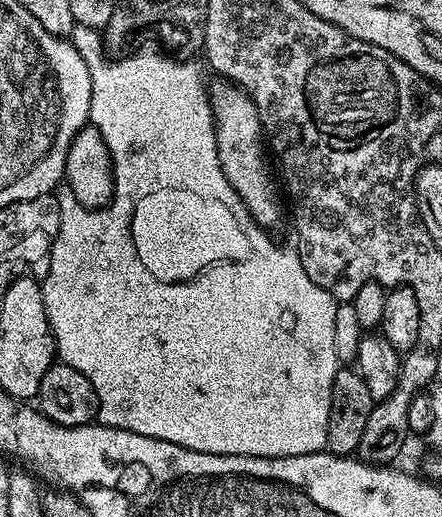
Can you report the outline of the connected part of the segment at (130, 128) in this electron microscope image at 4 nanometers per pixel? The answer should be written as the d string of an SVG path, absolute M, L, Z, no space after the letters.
M78 25L73 26L70 41L72 45L76 47L76 51L82 56L82 60L86 60L86 64L88 65L90 84L92 85L88 121L91 125L96 127L97 132L101 134L102 140L105 142L106 148L109 150L109 156L112 158L114 188L111 202L103 209L84 207L75 199L75 196L69 192L64 192L64 195L59 195L58 198L60 203L60 227L58 228L58 236L52 245L52 250L48 253L46 263L48 275L42 278L42 289L44 291L44 303L46 304L46 316L52 329L52 335L56 341L56 353L59 361L70 368L78 368L78 372L82 372L82 376L86 376L86 380L90 380L90 384L94 384L94 392L98 392L98 400L100 401L100 412L98 415L99 425L113 426L114 428L122 428L130 432L138 432L138 436L150 436L158 440L166 440L170 444L178 444L182 448L190 448L194 452L206 452L207 454L285 458L286 456L321 453L321 451L327 447L327 421L330 420L331 389L334 388L334 380L338 369L338 363L336 363L336 309L338 309L338 303L331 294L327 294L318 284L314 284L314 280L310 280L310 276L306 276L306 268L302 268L299 253L297 253L295 249L283 250L282 247L275 246L275 244L272 243L272 238L268 235L271 233L252 219L250 212L246 208L246 204L242 204L238 192L234 192L230 180L226 180L226 176L222 172L220 161L218 160L216 118L212 115L210 86L209 83L204 83L203 72L192 63L192 60L181 60L179 57L169 56L159 49L156 49L157 51L140 50L137 54L125 53L123 56L113 57L116 59L111 62L111 60L107 58L109 55L106 53L101 31L95 30L94 28L86 28L85 26Z

